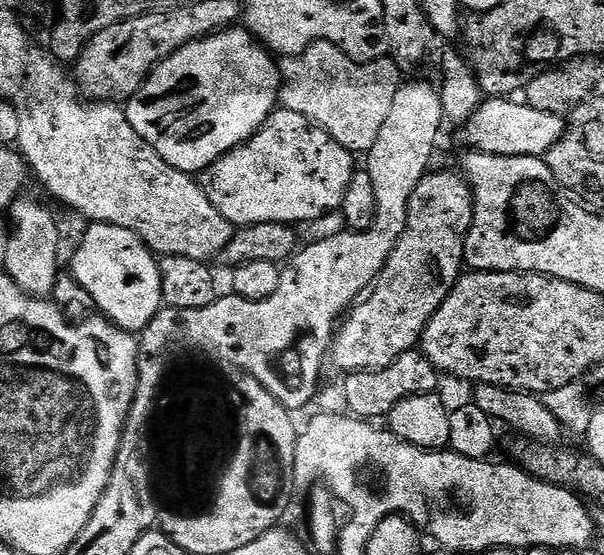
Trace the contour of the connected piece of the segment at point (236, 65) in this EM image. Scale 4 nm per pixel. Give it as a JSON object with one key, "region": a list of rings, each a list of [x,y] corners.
{"region":[[[234,25],[228,31],[216,31],[216,33],[209,35],[206,39],[200,39],[191,45],[183,45],[174,55],[163,60],[149,74],[145,84],[135,93],[135,97],[129,100],[127,106],[124,108],[124,113],[131,121],[135,133],[139,133],[139,137],[143,137],[143,141],[147,141],[147,145],[151,145],[151,149],[155,149],[155,153],[159,153],[159,157],[163,157],[163,161],[167,161],[167,165],[171,165],[180,171],[200,173],[209,170],[215,161],[219,161],[219,157],[223,157],[228,151],[238,147],[240,143],[246,143],[264,125],[269,114],[278,106],[280,94],[281,74],[279,72],[278,62],[266,48],[262,47],[253,38],[250,32],[242,29],[240,26]]]}

